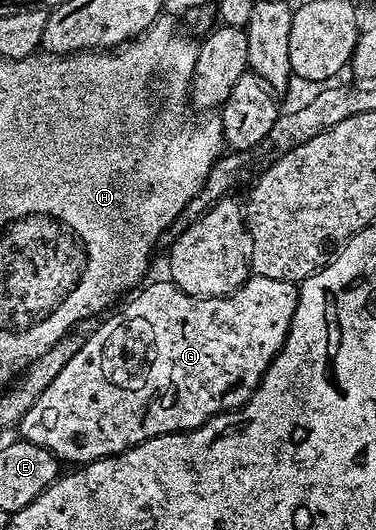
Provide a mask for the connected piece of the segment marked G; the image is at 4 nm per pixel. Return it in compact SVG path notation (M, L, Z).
M252 274L239 290L233 292L232 295L226 295L224 299L194 299L192 295L187 295L170 281L165 283L148 282L138 294L131 298L126 300L127 304L124 302L118 310L111 313L116 313L116 315L108 314L102 320L104 323L91 336L88 334L84 338L79 352L65 365L65 369L61 369L61 373L57 373L57 377L53 377L53 385L49 385L49 389L45 389L45 393L41 393L41 397L37 397L37 401L33 401L33 409L29 409L29 413L25 413L25 417L19 422L18 434L23 434L20 436L26 442L49 449L55 458L64 464L82 465L98 459L108 459L111 455L119 455L153 437L193 431L196 427L202 427L203 424L208 423L214 415L221 415L224 411L233 411L242 407L259 388L263 375L271 367L276 355L283 349L283 343L287 340L293 315L297 309L299 288L289 281L273 281L269 277Z

